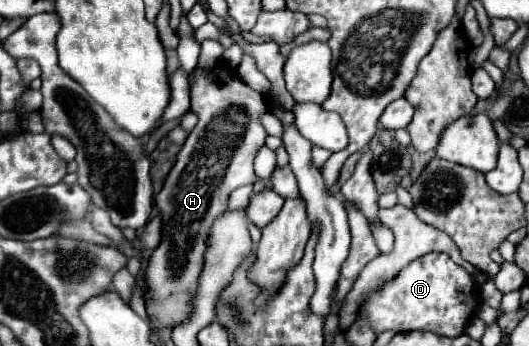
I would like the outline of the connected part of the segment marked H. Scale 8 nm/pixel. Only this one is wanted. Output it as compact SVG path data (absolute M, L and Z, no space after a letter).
M232 67L194 69L190 73L190 101L198 123L188 135L178 159L168 173L162 191L156 195L156 205L162 213L162 241L148 259L144 281L148 285L146 311L166 325L184 321L190 313L190 293L196 289L200 275L204 237L212 217L228 207L228 195L246 183L254 183L254 157L264 145L268 133L260 117L270 111L266 95L250 89Z

